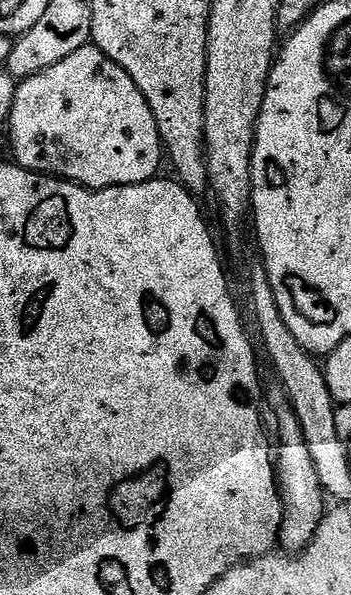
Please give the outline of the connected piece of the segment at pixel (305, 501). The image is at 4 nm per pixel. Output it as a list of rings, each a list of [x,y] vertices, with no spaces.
[[[275,386],[271,393],[266,393],[265,404],[271,407],[271,416],[275,419],[275,432],[279,435],[277,440],[277,455],[275,456],[275,470],[277,473],[277,487],[279,497],[283,500],[283,521],[279,527],[279,544],[282,551],[287,554],[298,554],[309,546],[313,534],[317,534],[317,526],[321,526],[325,511],[325,493],[321,482],[317,478],[317,470],[313,470],[313,458],[309,458],[309,446],[305,446],[305,438],[301,434],[301,426],[297,422],[297,414],[291,409],[282,387]]]

